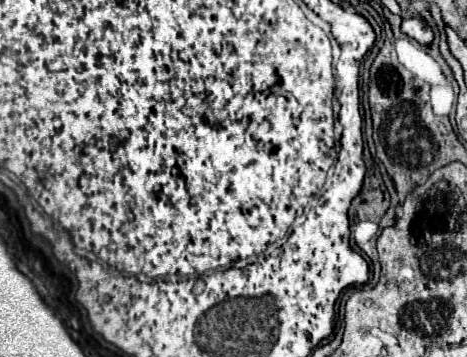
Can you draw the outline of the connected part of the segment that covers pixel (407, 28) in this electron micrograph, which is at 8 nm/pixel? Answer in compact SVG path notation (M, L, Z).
M403 19L401 31L403 31L407 37L419 41L421 45L431 45L431 41L433 41L433 37L435 37L433 31L431 31L431 27L429 27L423 19Z

